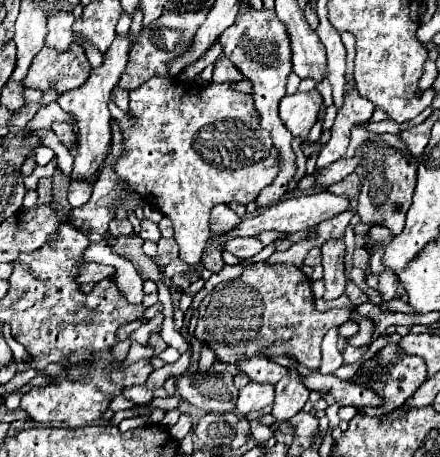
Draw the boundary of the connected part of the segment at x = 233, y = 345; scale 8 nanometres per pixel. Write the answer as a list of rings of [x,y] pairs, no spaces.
[[[267,261],[259,263],[249,263],[243,269],[241,279],[233,279],[227,283],[219,283],[199,305],[199,319],[197,319],[197,329],[195,337],[199,341],[205,341],[215,355],[223,363],[235,363],[241,357],[257,355],[261,347],[269,351],[269,355],[285,355],[291,353],[301,365],[309,367],[311,371],[319,369],[321,363],[321,341],[325,333],[331,327],[343,325],[351,317],[351,309],[337,309],[337,311],[325,311],[319,313],[313,305],[313,291],[311,291],[311,279],[301,273],[299,267],[289,265],[289,263],[279,263],[271,265]]]

